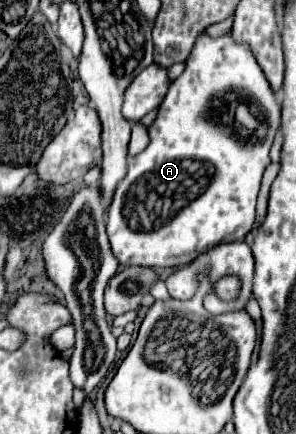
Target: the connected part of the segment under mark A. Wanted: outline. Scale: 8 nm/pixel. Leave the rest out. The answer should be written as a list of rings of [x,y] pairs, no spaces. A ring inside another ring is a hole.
[[[200,32],[196,44],[186,60],[182,76],[178,76],[158,110],[156,120],[148,128],[150,144],[144,152],[136,154],[128,162],[126,178],[114,190],[112,204],[108,208],[108,238],[114,250],[114,256],[122,266],[148,266],[148,268],[178,268],[190,264],[200,252],[216,244],[244,240],[254,226],[256,196],[264,170],[270,164],[270,148],[276,132],[280,130],[280,102],[276,100],[270,82],[262,74],[250,46],[234,42],[232,32],[212,38],[206,32]],[[236,92],[237,102],[248,100],[250,105],[260,106],[262,122],[268,126],[267,135],[257,141],[243,141],[236,138],[238,131],[233,125],[219,124],[213,117],[213,100],[221,99],[225,104],[226,94]]]

